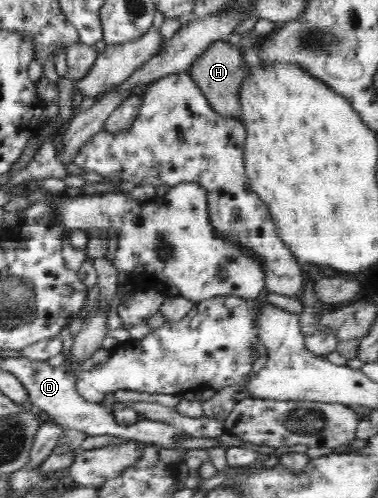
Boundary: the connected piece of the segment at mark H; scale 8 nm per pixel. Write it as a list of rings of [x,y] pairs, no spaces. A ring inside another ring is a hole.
[[[216,42],[214,46],[210,46],[206,50],[206,54],[202,54],[191,69],[188,71],[189,76],[196,82],[196,85],[203,90],[206,98],[209,100],[213,109],[222,116],[236,119],[240,122],[243,120],[243,106],[240,97],[244,86],[251,80],[252,72],[246,73],[246,66],[251,66],[244,61],[244,54],[241,50],[231,48],[228,42]]]

